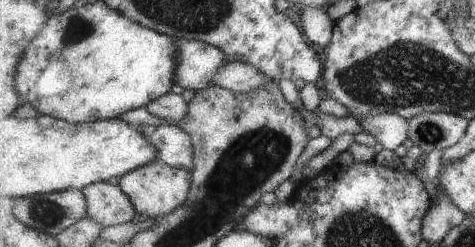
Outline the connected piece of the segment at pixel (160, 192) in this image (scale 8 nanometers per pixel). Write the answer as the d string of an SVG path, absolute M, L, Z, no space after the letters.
M161 160L150 162L142 168L137 168L119 177L119 185L134 202L134 208L138 214L146 214L155 220L166 217L174 210L178 210L188 200L193 185L192 172L186 168L176 168Z

